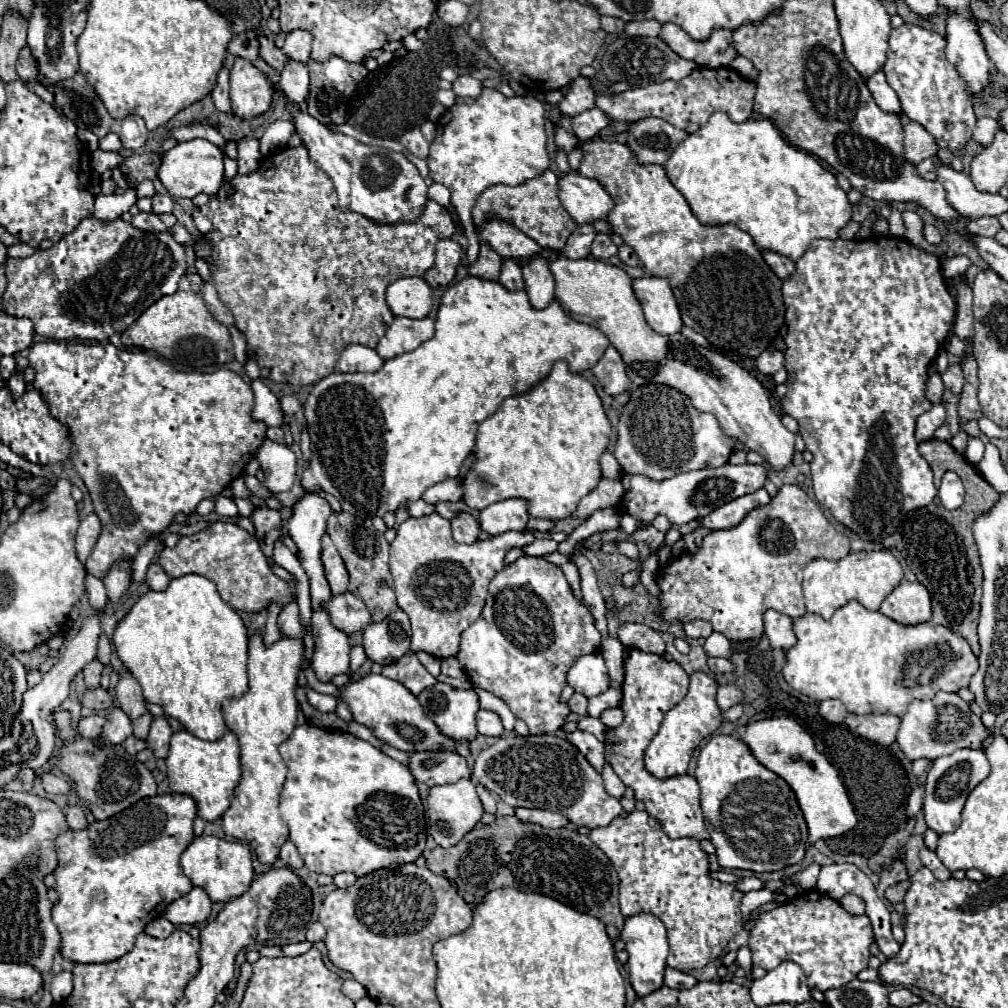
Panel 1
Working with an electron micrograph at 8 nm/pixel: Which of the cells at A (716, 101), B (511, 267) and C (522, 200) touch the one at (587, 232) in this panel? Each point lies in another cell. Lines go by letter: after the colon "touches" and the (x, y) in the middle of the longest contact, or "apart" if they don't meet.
A: apart
B: apart
C: touches (568, 237)

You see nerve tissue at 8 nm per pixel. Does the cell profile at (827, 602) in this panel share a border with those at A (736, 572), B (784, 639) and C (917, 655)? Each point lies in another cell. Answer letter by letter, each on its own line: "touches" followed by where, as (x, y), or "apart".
A: touches (803, 574)
B: apart
C: touches (840, 607)

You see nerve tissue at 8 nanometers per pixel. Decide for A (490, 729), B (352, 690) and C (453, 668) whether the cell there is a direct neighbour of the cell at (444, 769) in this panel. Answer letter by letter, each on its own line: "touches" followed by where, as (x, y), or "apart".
A: apart
B: touches (433, 750)
C: apart

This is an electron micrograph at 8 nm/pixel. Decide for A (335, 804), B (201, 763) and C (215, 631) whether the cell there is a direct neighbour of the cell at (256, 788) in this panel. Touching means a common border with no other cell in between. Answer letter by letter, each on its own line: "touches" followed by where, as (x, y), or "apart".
A: touches (284, 780)
B: touches (239, 766)
C: touches (247, 684)

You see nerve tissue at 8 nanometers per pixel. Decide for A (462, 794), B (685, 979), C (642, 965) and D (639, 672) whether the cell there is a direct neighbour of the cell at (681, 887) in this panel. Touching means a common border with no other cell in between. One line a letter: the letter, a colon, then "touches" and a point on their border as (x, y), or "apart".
A: apart
B: touches (677, 969)
C: touches (662, 923)
D: touches (664, 831)

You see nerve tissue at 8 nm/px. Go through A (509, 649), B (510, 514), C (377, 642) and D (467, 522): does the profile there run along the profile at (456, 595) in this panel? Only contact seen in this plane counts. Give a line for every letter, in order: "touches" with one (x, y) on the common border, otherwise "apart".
A: touches (480, 612)
B: touches (510, 530)
C: touches (410, 627)
D: touches (459, 541)

